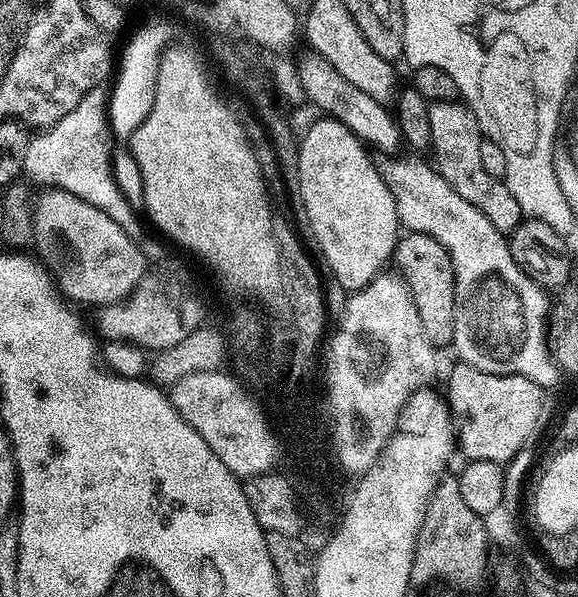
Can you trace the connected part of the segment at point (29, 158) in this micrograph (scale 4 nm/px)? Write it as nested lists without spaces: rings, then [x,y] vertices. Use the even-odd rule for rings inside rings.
[[[103,85],[90,88],[90,92],[82,96],[74,112],[66,112],[62,120],[41,129],[37,133],[40,135],[37,138],[35,135],[26,148],[24,174],[33,183],[41,182],[44,186],[53,186],[53,191],[81,198],[86,204],[106,212],[106,216],[110,216],[110,220],[114,220],[114,224],[118,224],[118,228],[122,228],[126,236],[140,244],[143,243],[144,226],[136,219],[127,196],[120,191],[120,186],[112,175],[114,139],[112,128],[108,124],[109,101],[109,91]]]

